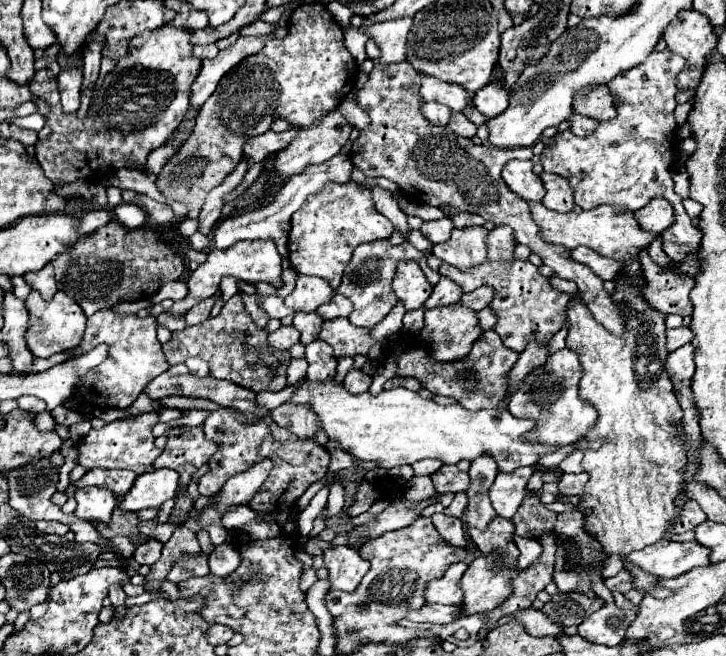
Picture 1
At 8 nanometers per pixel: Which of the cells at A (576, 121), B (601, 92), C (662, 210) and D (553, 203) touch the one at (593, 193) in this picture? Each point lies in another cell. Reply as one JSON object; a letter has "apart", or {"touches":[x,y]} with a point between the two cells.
{"A":{"touches":[583,136]},"B":{"touches":[614,105]},"C":{"touches":[669,203]},"D":{"touches":[568,182]}}

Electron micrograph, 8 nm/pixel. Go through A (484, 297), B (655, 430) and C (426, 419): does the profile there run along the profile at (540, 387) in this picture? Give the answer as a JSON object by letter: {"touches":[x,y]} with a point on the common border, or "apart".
{"A":"apart","B":{"touches":[580,395]},"C":{"touches":[522,418]}}

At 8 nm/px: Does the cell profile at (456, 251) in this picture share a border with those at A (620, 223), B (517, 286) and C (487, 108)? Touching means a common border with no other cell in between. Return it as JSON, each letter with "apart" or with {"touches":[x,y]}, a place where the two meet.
{"A":"apart","B":{"touches":[473,266]},"C":"apart"}

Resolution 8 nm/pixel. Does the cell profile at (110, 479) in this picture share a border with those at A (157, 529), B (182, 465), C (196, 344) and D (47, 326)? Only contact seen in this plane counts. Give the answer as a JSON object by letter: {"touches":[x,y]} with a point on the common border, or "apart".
{"A":"apart","B":"apart","C":"apart","D":"apart"}

